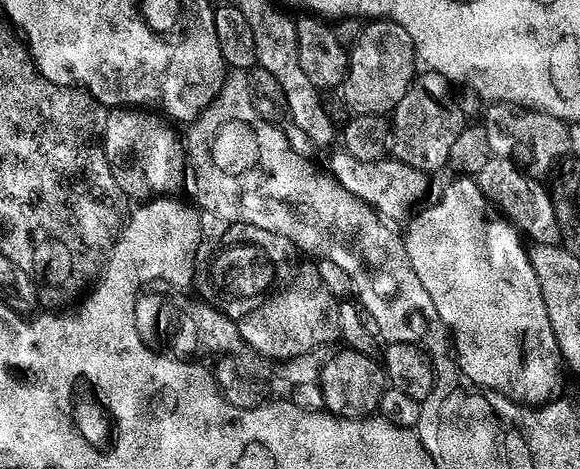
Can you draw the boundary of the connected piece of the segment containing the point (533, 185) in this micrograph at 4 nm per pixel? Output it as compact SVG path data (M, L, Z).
M495 156L488 160L485 168L480 168L476 181L487 199L494 201L517 224L531 243L540 246L556 246L563 241L562 225L558 222L551 191L546 191L542 182L537 182L533 173L527 172L513 157Z

